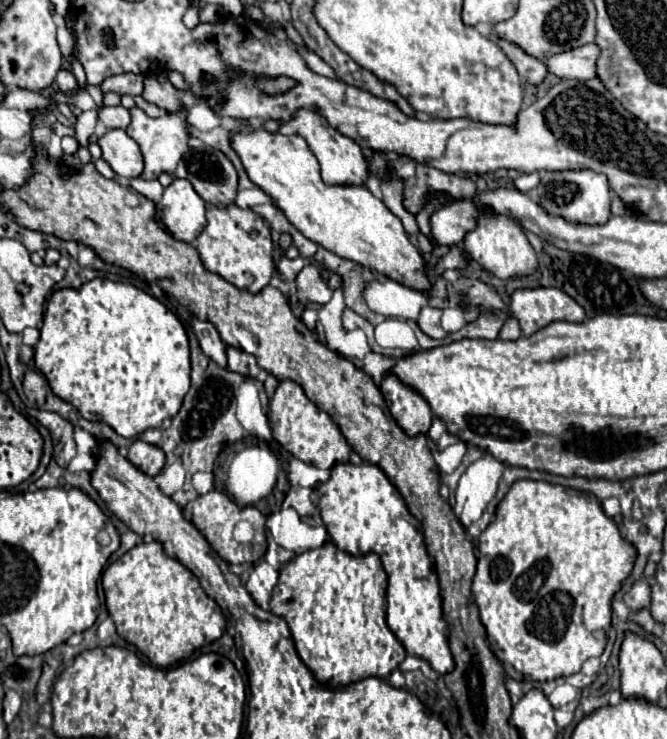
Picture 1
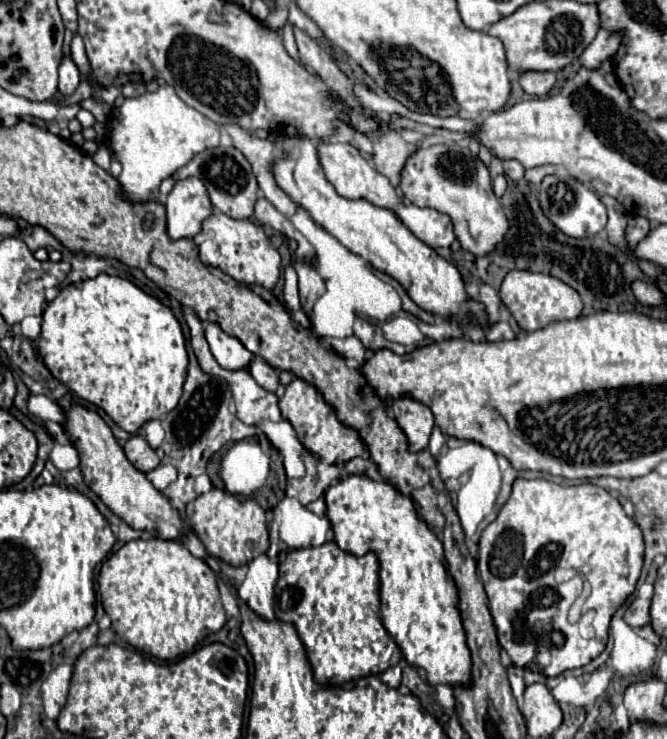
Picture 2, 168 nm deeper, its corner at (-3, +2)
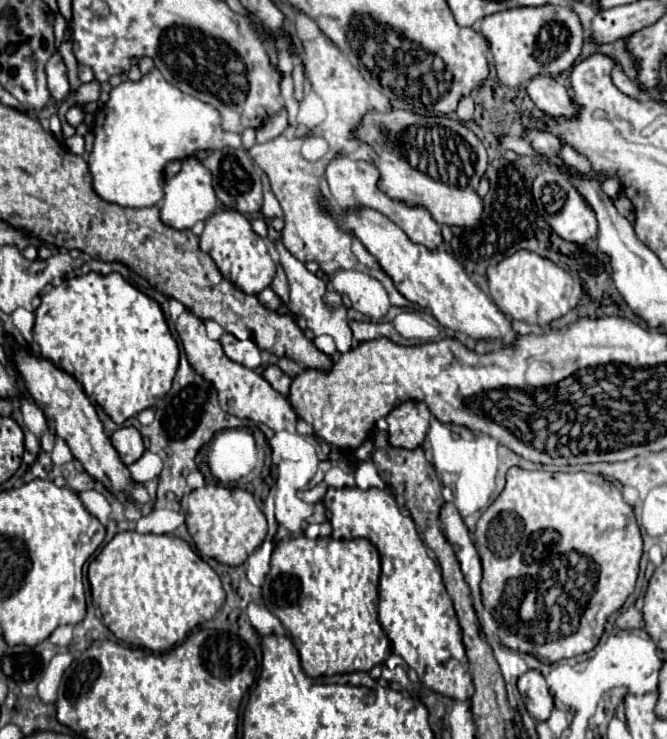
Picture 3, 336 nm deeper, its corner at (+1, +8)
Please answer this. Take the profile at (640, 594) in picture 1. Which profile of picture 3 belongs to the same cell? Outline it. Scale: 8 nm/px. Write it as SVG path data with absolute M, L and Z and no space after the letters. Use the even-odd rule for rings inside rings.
M629 606L627 610L623 610L615 622L619 628L643 628L645 622L643 622L643 614L635 608L635 606Z

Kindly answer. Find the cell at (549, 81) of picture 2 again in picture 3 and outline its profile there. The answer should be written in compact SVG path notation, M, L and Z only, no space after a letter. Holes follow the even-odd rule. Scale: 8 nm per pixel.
M535 76L527 82L527 92L535 106L549 116L573 116L577 112L569 92L551 76Z

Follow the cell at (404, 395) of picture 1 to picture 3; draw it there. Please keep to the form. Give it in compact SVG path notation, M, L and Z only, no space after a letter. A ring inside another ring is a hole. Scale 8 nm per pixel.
M409 400L395 406L389 416L389 442L395 448L415 450L425 442L425 434L431 422L431 412L425 402Z

